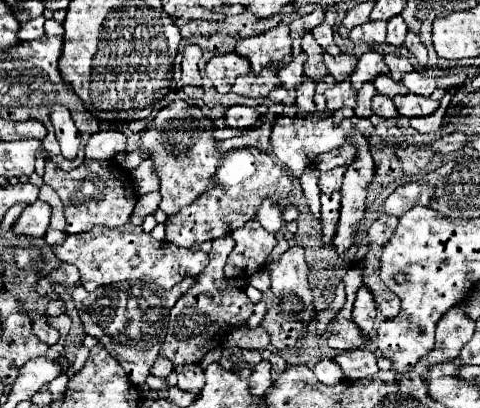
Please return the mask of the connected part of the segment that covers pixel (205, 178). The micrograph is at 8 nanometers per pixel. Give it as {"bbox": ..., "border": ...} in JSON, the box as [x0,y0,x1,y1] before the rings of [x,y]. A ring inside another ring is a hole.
{"bbox":[140,119,224,217],"border":[[[178,119],[170,121],[170,125],[170,129],[162,129],[158,135],[152,135],[152,125],[140,131],[140,147],[148,153],[154,163],[154,171],[160,177],[160,209],[168,217],[190,205],[206,189],[214,187],[214,173],[224,157],[224,153],[216,147],[214,119]]]}

